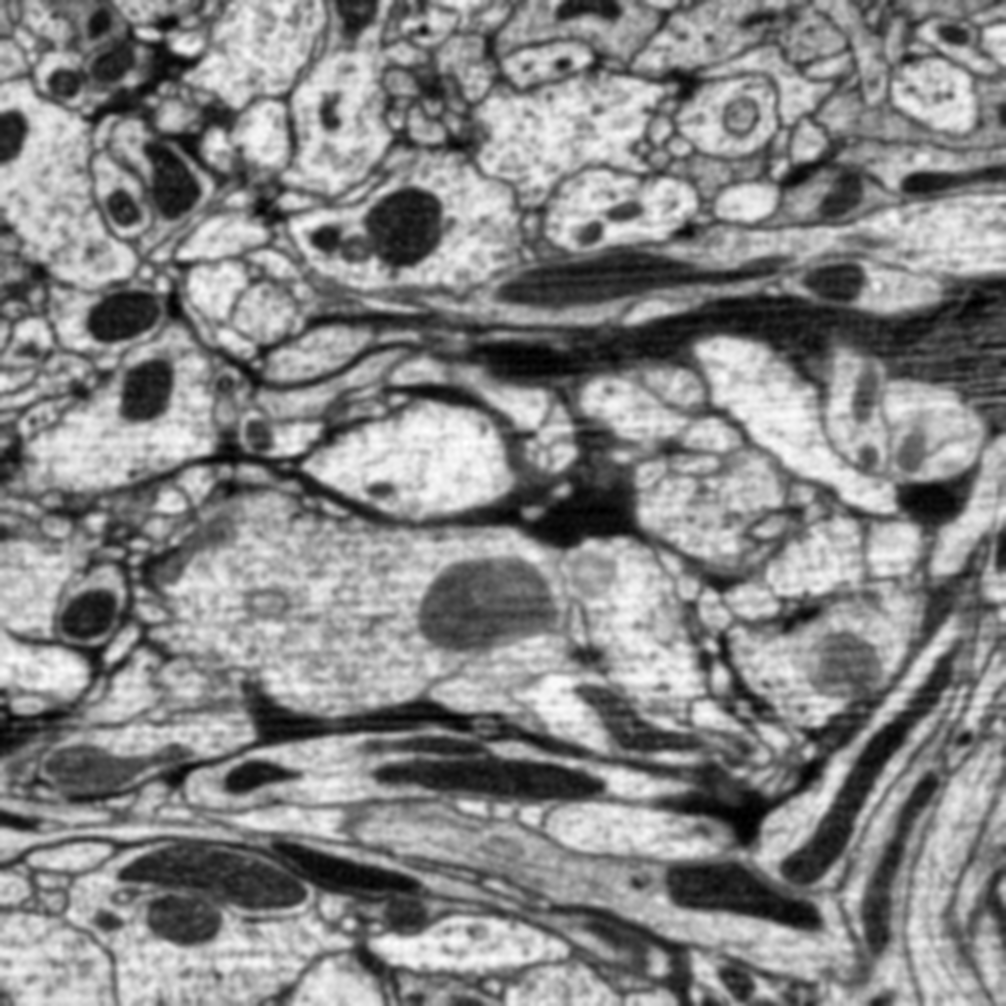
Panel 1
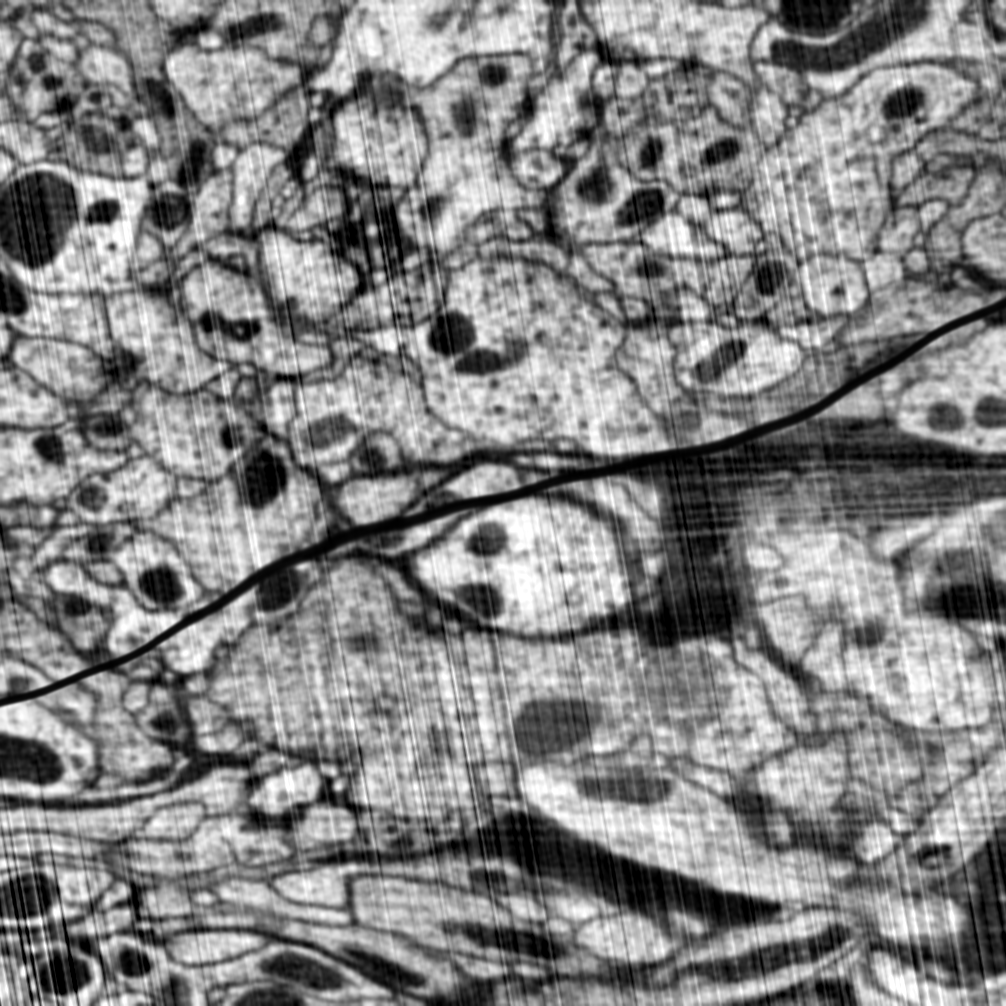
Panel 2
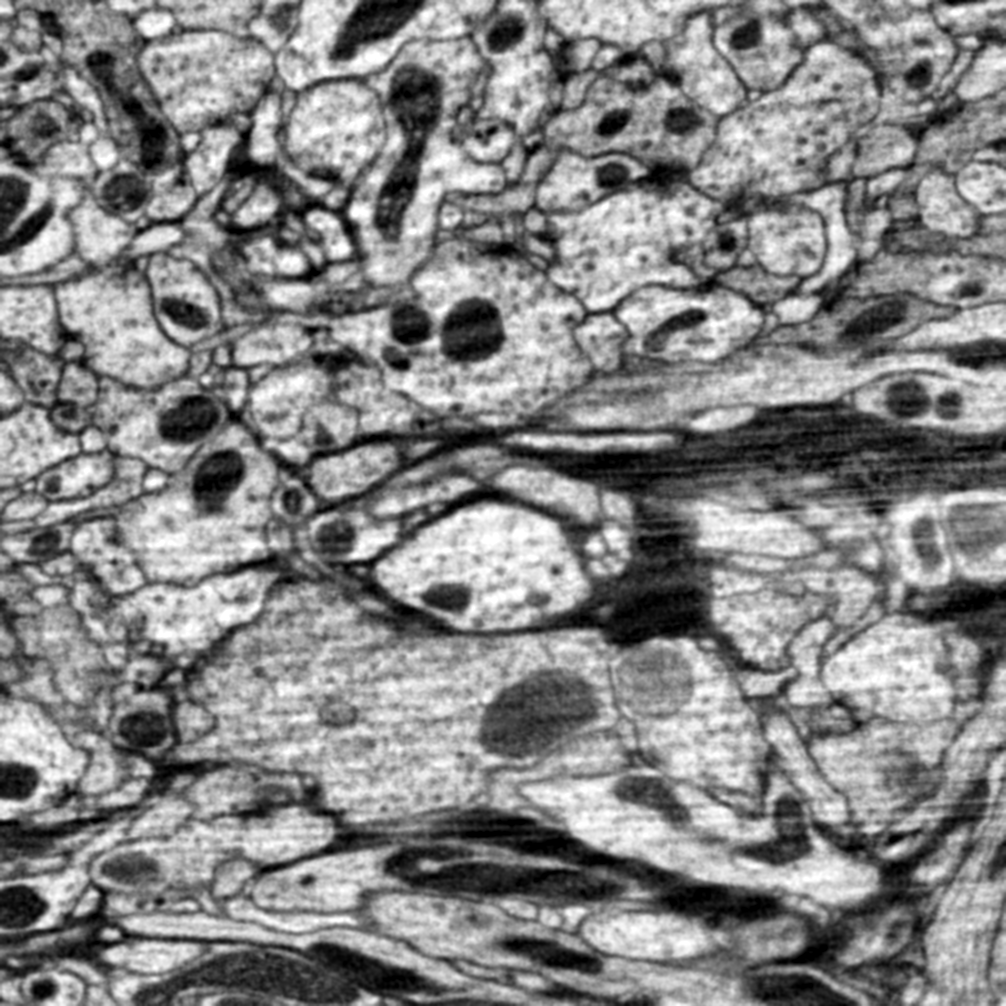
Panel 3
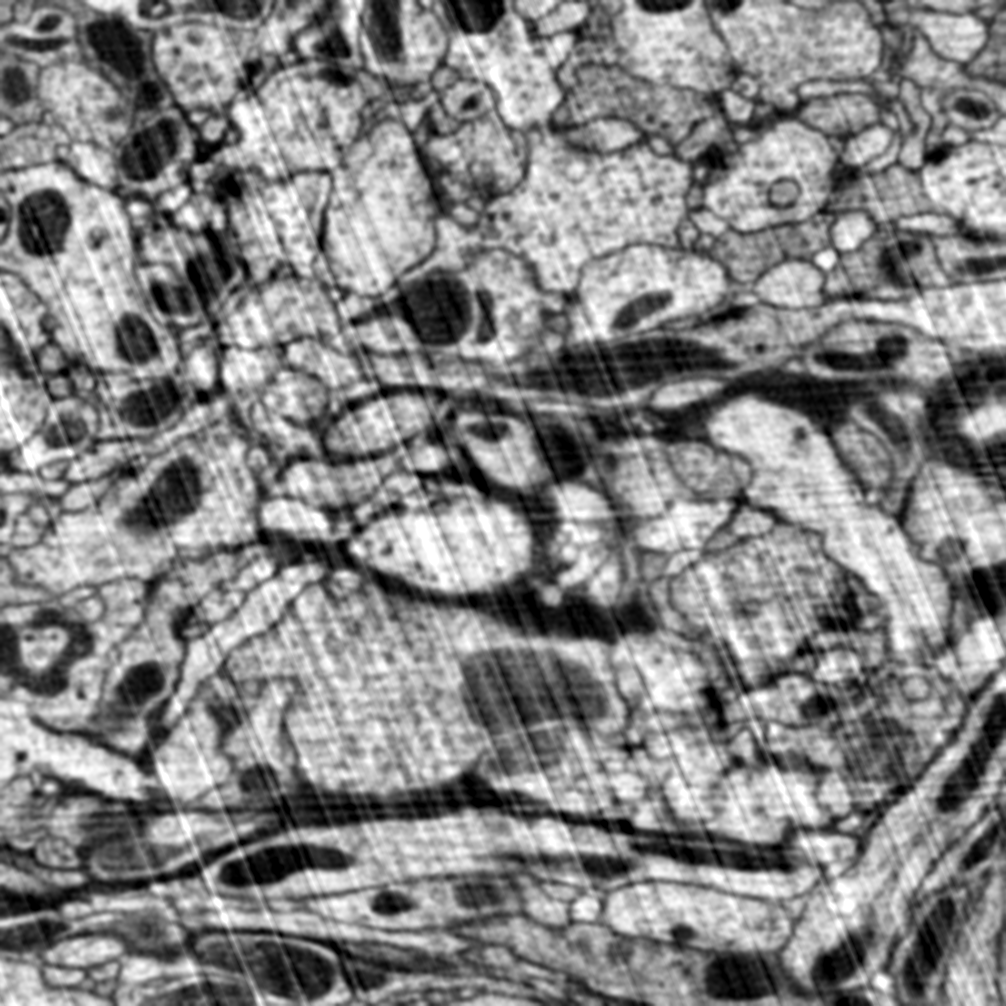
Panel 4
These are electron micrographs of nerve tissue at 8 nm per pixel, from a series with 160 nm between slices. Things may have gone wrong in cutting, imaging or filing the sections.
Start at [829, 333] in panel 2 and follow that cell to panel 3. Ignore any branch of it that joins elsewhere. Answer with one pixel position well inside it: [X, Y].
[829, 201]

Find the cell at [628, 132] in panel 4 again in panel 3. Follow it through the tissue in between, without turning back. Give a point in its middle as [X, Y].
[574, 182]

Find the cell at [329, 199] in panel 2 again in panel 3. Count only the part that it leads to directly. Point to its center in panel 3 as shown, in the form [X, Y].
[264, 203]

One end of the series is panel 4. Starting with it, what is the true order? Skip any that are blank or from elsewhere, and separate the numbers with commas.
4, 1, 3, 2

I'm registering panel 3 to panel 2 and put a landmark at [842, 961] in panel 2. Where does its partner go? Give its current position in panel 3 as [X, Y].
[815, 951]

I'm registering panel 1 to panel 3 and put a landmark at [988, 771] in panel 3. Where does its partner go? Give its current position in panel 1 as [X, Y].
[928, 666]

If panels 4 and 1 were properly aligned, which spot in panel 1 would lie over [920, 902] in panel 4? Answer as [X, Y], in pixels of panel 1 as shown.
[882, 815]

